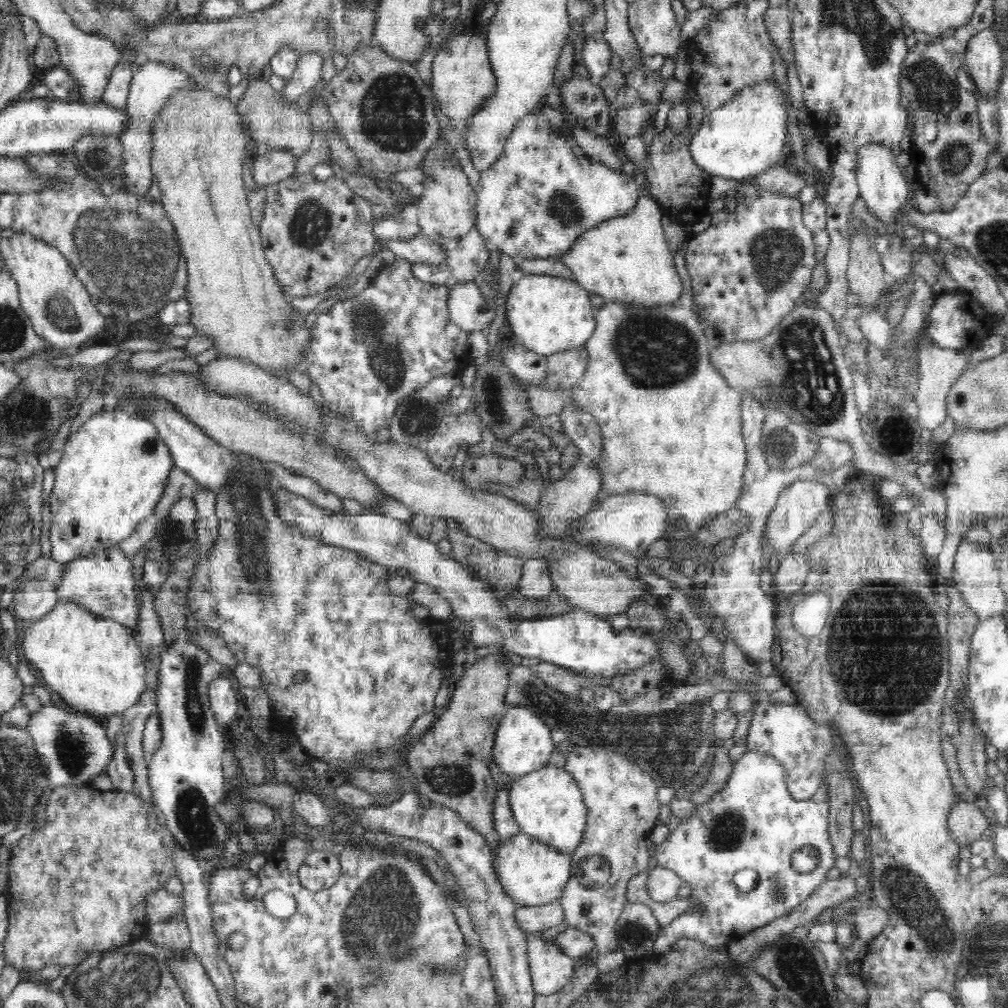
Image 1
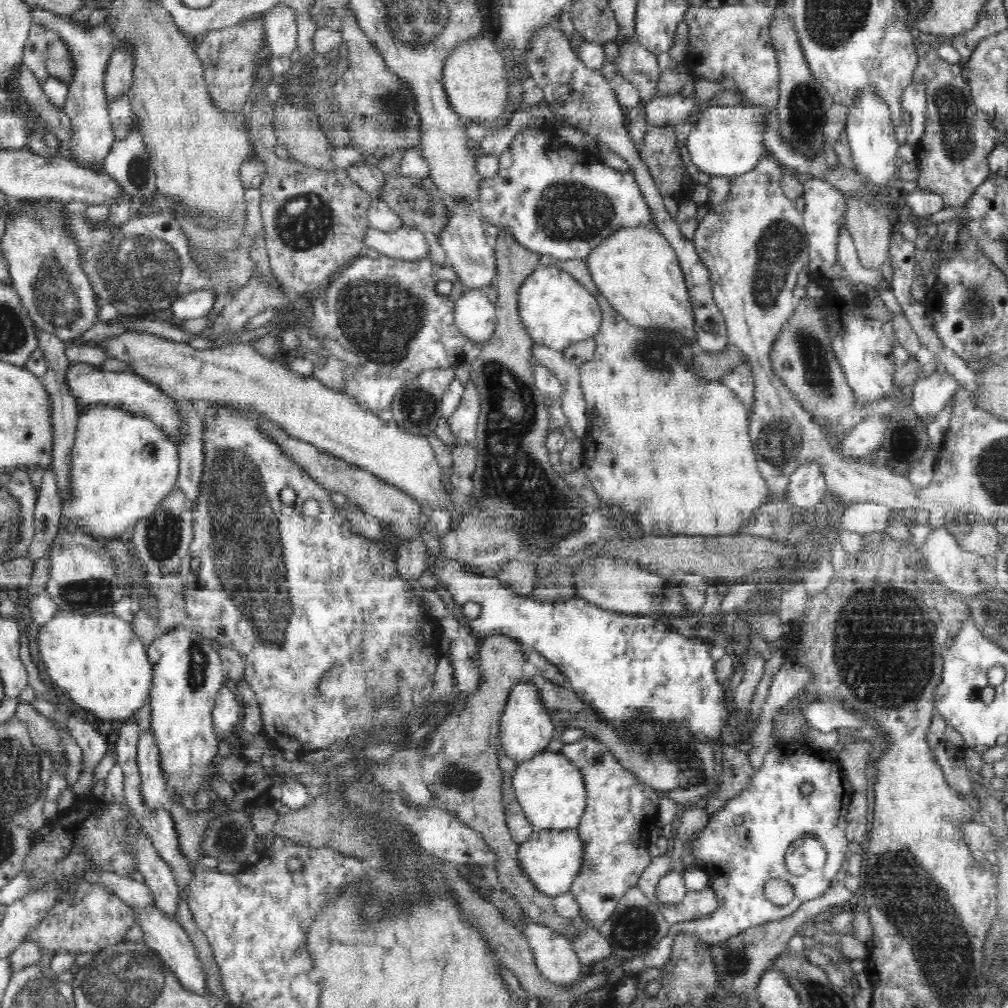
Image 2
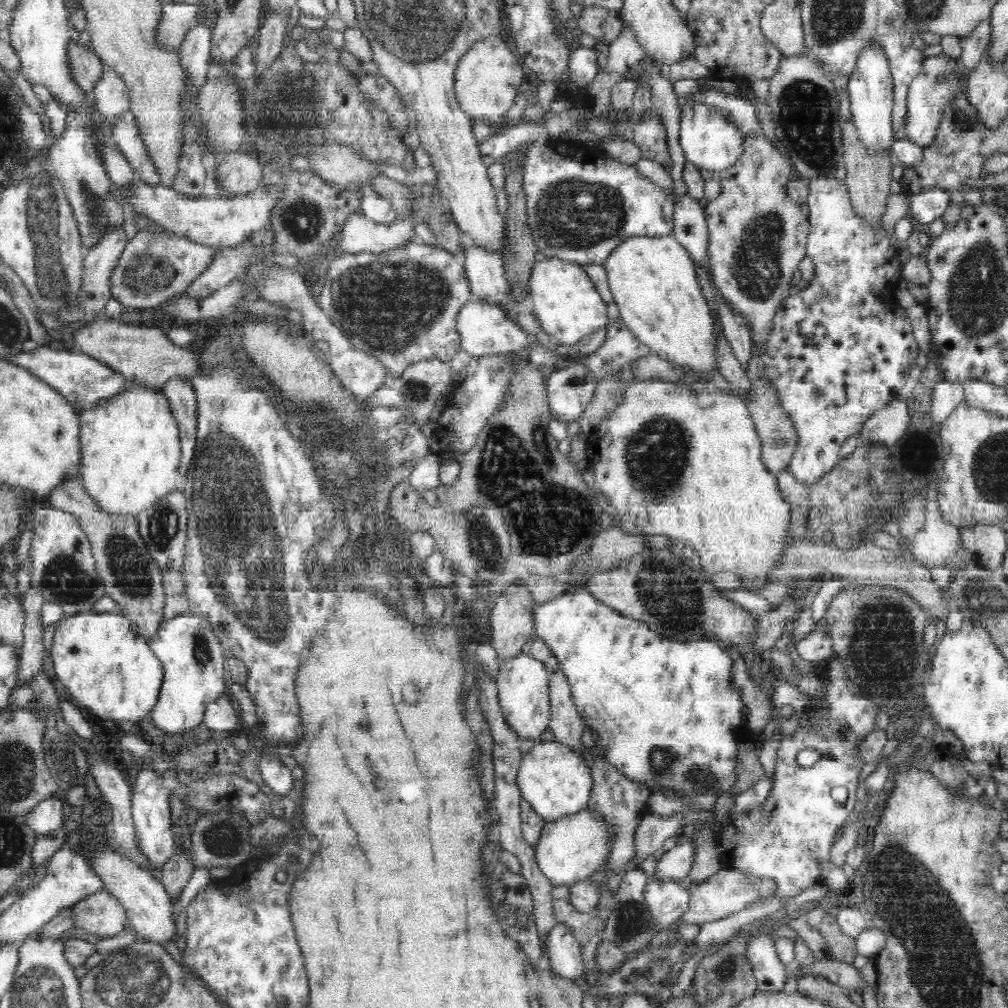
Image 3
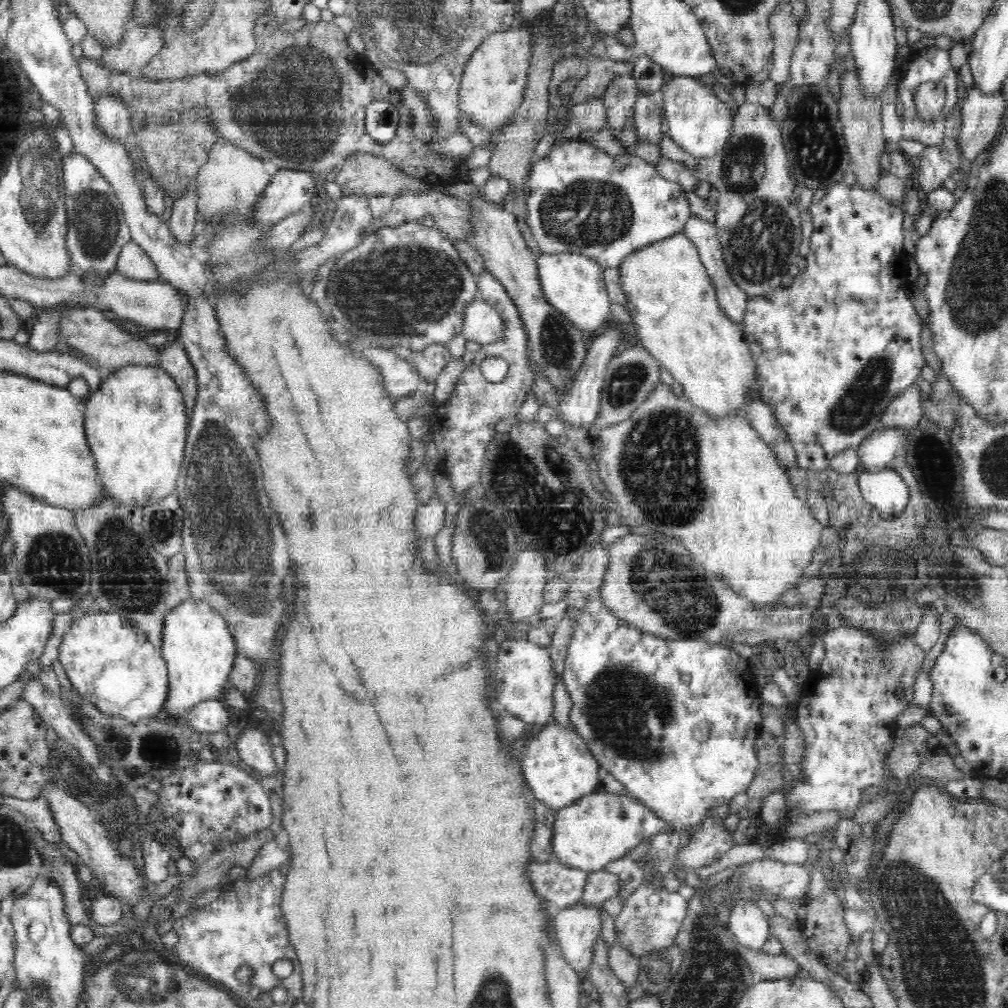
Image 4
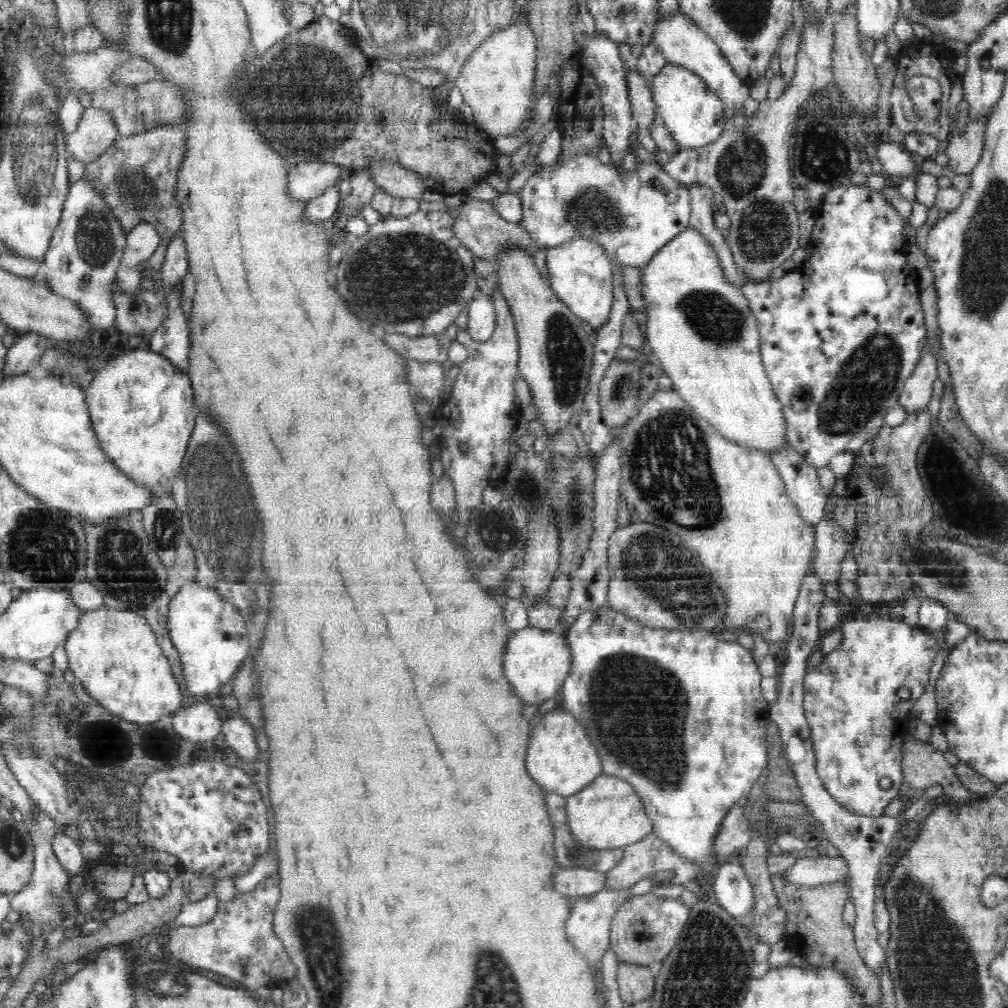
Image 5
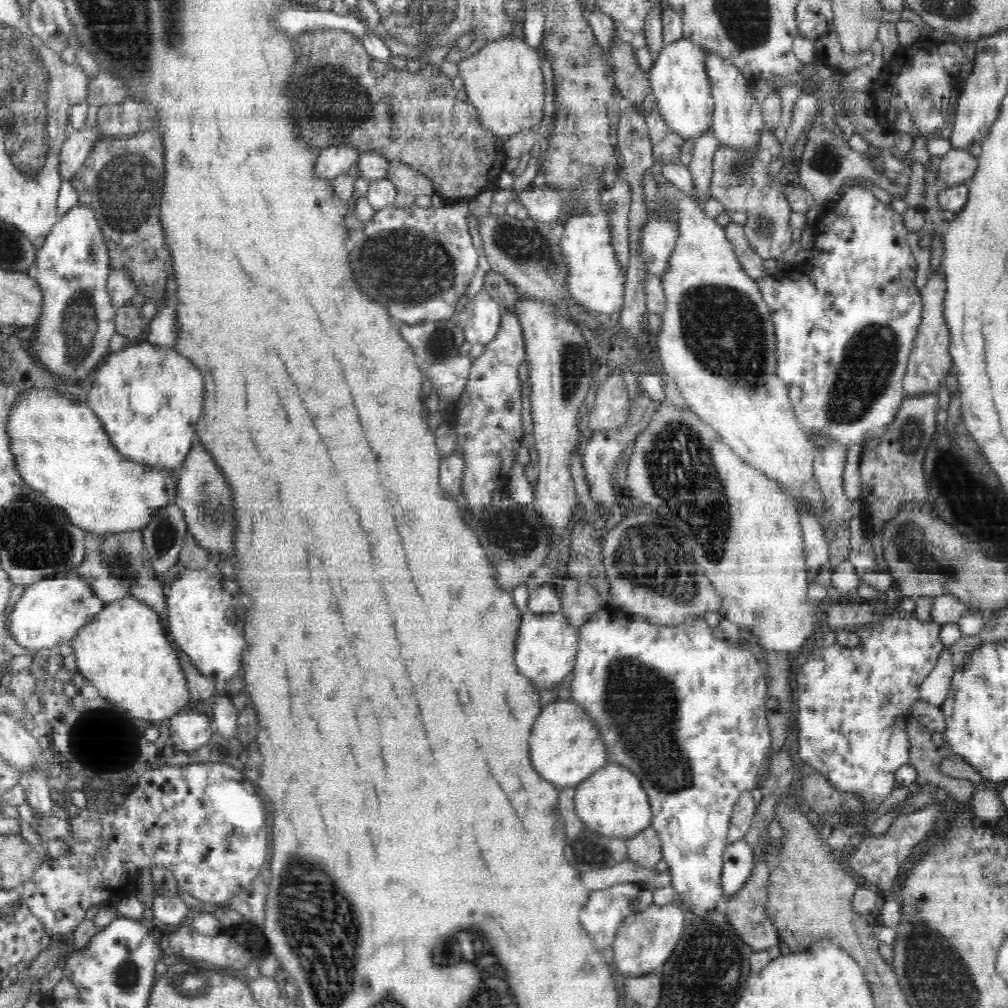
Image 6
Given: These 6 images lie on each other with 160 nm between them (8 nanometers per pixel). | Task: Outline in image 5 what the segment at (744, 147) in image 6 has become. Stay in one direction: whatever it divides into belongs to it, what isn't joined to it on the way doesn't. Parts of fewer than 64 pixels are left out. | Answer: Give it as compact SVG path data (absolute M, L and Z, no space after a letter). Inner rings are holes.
M676 11L666 17L658 15L658 23L655 24L651 43L654 46L659 46L658 50L667 64L678 64L695 72L704 80L707 87L720 97L724 105L724 123L725 118L730 120L736 114L736 110L742 106L742 102L750 96L750 88L742 84L742 79L736 76L735 69L722 54L720 47L682 11Z

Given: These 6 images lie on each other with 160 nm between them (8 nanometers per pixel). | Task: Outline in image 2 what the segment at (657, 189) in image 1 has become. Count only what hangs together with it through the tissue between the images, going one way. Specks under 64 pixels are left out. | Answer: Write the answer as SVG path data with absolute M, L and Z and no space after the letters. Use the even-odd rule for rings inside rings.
M673 126L651 127L641 141L640 157L648 166L662 197L670 197L680 202L691 200L689 197L691 186L686 183L687 169L676 142L678 138Z

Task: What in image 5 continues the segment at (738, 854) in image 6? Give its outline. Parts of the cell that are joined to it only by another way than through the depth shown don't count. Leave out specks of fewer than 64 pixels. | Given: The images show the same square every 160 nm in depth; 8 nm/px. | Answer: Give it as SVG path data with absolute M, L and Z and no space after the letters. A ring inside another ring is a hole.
M737 854L721 859L718 870L713 883L717 903L744 927L744 918L754 909L752 883L748 881Z

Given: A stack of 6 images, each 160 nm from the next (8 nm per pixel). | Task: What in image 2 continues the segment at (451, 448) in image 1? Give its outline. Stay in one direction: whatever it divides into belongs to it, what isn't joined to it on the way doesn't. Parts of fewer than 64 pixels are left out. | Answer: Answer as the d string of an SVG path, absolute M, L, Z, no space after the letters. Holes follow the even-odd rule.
M471 380L464 386L464 394L457 409L447 422L450 431L461 442L473 444L477 438L477 426L480 414L479 394Z

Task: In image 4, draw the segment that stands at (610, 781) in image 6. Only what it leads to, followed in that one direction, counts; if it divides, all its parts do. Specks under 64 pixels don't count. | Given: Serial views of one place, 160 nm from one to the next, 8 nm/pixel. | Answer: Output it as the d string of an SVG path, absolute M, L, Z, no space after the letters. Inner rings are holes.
M599 787L595 792L580 797L576 802L561 808L555 814L554 824L554 859L560 864L567 864L570 868L580 868L584 872L594 872L604 869L612 860L624 856L628 850L638 846L644 839L652 838L656 834L668 831L668 823L644 806L638 799L630 799L626 795L608 793Z

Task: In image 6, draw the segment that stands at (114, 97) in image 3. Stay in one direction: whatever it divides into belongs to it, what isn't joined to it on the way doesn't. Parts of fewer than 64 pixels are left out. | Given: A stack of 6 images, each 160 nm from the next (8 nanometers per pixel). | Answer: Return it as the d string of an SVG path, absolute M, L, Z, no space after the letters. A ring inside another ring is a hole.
M85 125L77 131L68 131L60 154L60 175L63 181L72 181L76 172L86 163L93 145L103 137L99 127Z

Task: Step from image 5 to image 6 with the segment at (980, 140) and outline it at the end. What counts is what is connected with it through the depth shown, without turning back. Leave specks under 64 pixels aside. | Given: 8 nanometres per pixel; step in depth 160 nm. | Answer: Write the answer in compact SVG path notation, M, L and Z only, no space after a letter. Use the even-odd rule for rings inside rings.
M952 148L946 155L941 156L938 164L938 180L946 183L946 189L964 184L976 173L977 158L968 151Z

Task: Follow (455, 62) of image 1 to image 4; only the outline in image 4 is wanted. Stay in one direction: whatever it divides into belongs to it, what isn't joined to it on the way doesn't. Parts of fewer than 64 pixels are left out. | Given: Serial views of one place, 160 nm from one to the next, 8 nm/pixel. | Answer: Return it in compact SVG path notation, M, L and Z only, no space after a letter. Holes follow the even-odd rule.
M526 28L492 32L484 42L470 55L463 70L459 88L459 107L472 124L488 131L502 129L511 122L515 110L523 102L529 66L531 65L530 32Z

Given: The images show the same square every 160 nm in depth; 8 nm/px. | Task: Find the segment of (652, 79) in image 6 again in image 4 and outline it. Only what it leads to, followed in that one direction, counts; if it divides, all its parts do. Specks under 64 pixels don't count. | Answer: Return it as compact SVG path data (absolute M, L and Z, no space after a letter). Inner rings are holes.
M673 75L666 85L663 102L665 130L692 158L714 157L724 149L732 134L732 109L716 97L710 86L694 77Z

